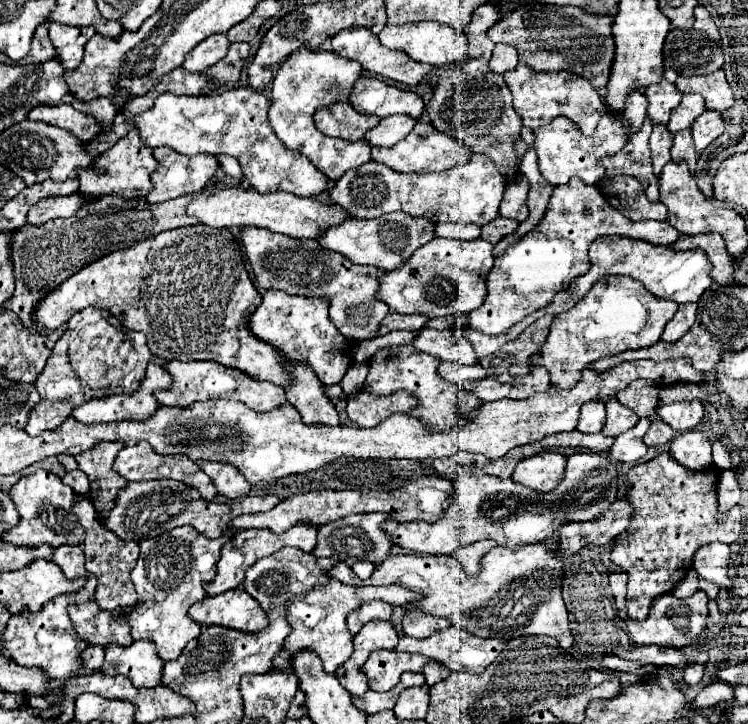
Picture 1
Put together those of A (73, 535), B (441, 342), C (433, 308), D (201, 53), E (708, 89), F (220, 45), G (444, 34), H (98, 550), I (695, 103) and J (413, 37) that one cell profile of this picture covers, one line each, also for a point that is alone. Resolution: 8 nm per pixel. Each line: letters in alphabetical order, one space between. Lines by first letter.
A
B
C
D F
E
G J
H
I

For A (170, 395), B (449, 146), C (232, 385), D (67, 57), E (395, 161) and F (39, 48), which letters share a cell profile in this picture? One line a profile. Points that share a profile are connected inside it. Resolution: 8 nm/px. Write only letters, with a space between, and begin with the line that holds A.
A C
B E
D
F

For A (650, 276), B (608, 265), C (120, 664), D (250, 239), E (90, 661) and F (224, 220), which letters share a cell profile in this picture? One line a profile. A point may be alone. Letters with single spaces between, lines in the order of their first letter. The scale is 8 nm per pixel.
A B
C
D
E
F

